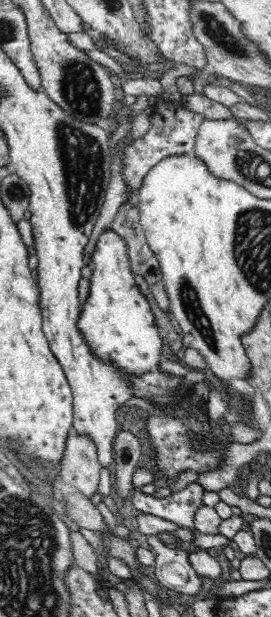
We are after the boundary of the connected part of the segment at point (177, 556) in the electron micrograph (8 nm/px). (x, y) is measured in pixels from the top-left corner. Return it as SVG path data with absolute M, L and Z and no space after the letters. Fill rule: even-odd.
M156 534L146 535L146 543L156 551L154 569L162 587L189 596L194 596L202 589L202 581L190 563L189 551L163 544Z

